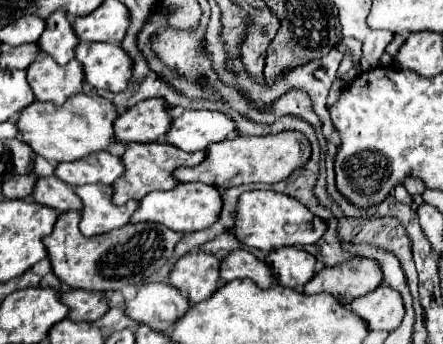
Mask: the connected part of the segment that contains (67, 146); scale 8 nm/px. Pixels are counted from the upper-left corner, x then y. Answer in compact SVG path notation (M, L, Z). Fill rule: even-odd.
M76 94L68 98L62 106L52 102L32 102L26 110L22 110L16 126L22 134L22 140L46 160L56 162L74 162L82 160L88 154L96 154L100 150L108 150L114 144L114 118L118 118L116 106L98 94Z

